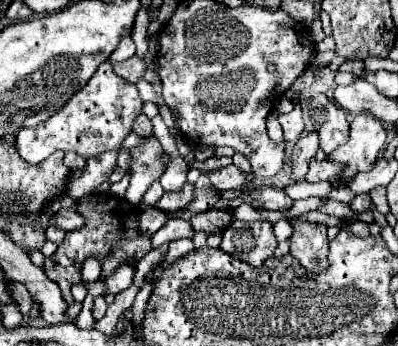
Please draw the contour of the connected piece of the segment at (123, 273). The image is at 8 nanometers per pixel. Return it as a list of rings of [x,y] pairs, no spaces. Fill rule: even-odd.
[[[119,265],[109,277],[105,277],[105,293],[121,293],[125,291],[127,287],[131,287],[133,283],[133,275],[135,275],[135,269],[131,265]]]

